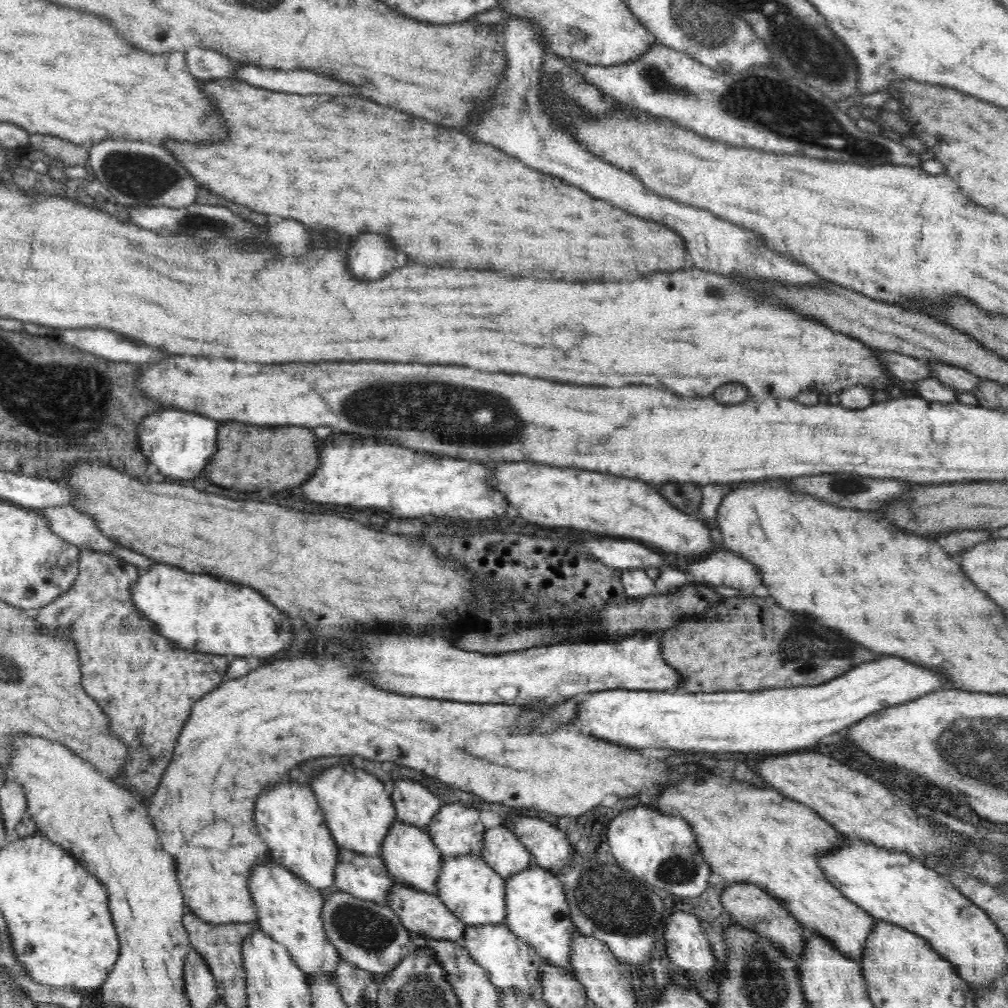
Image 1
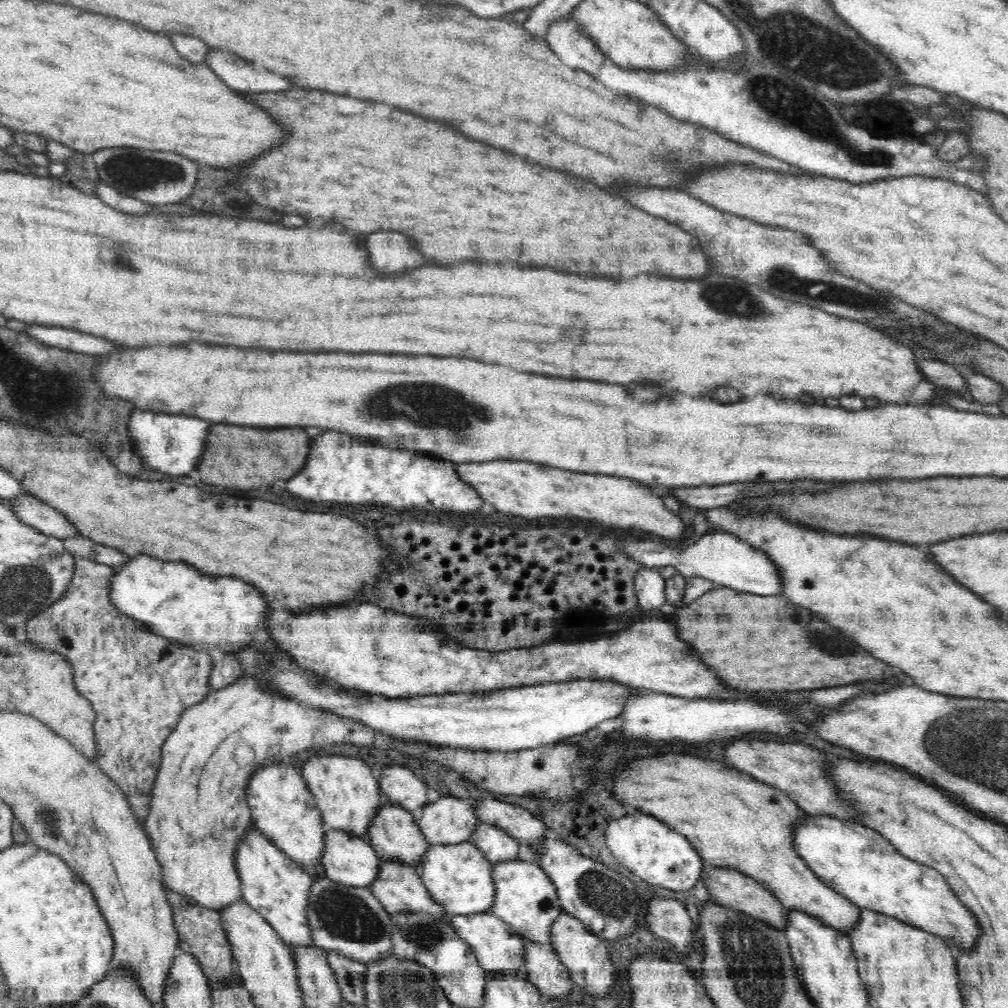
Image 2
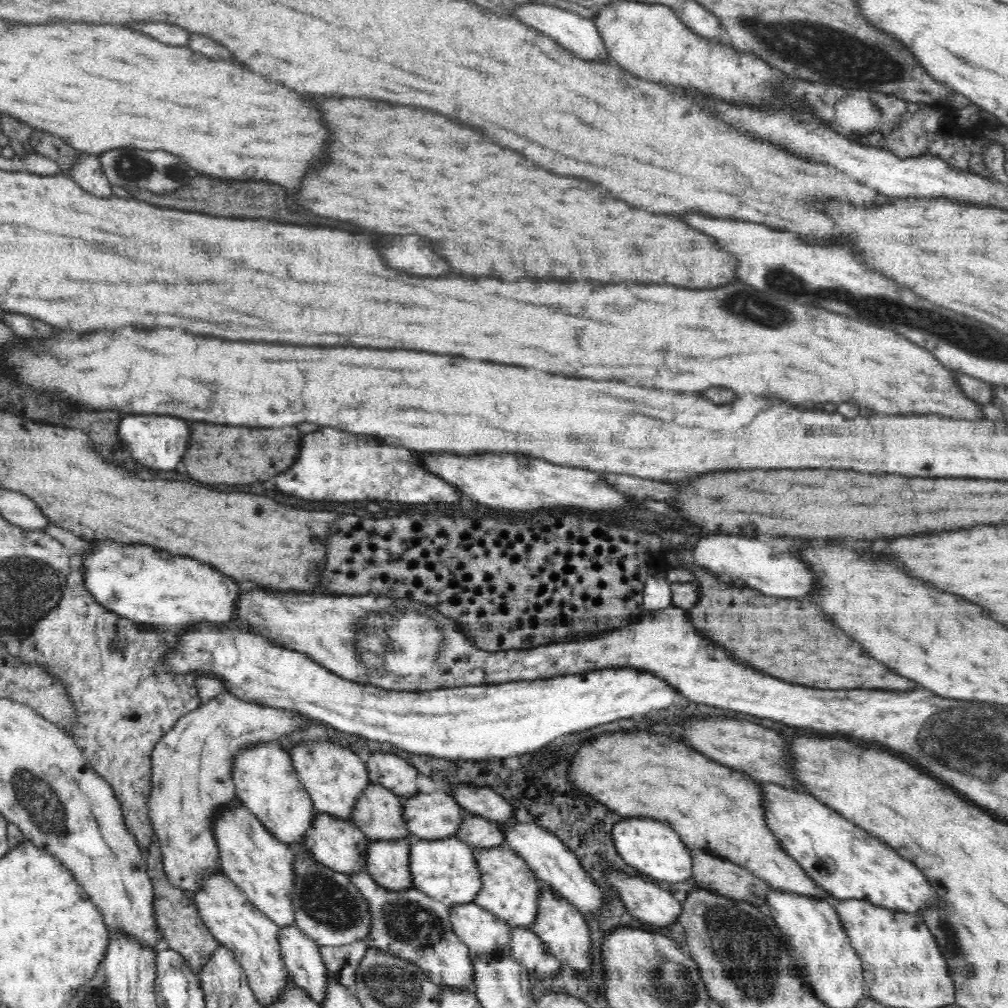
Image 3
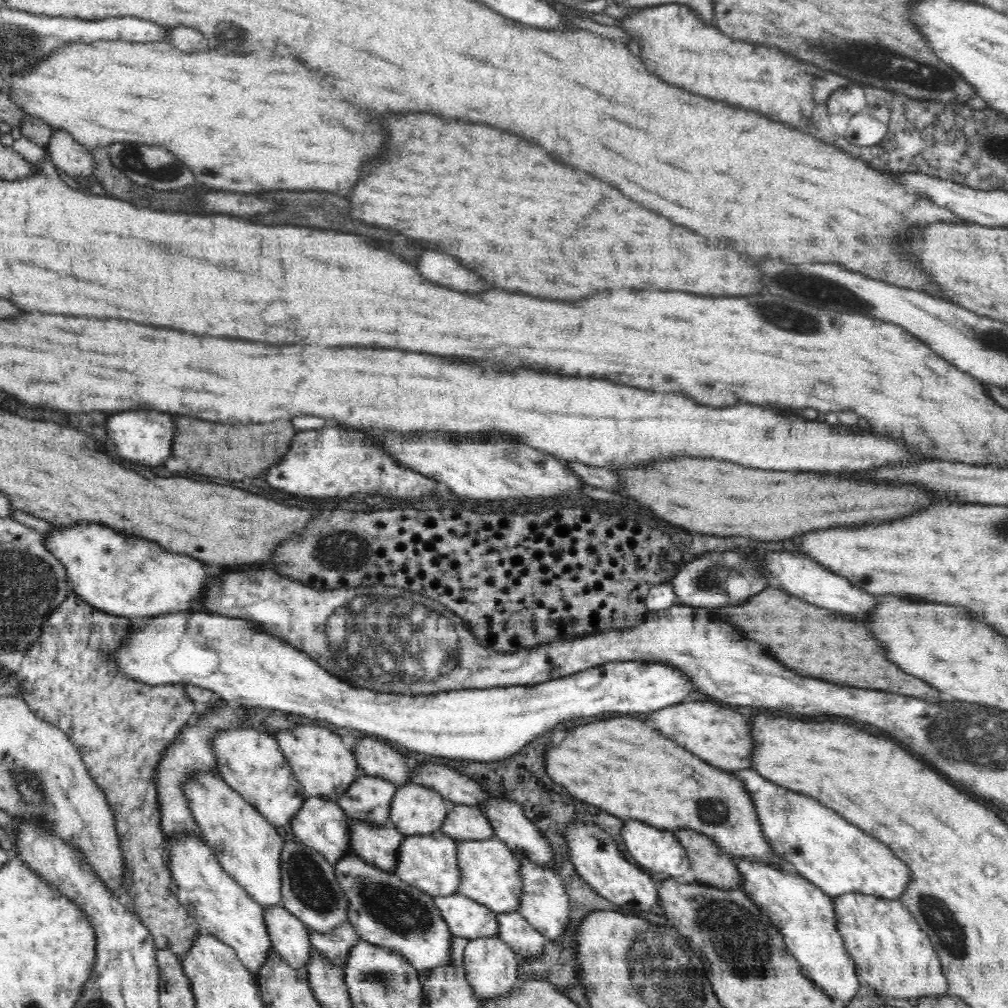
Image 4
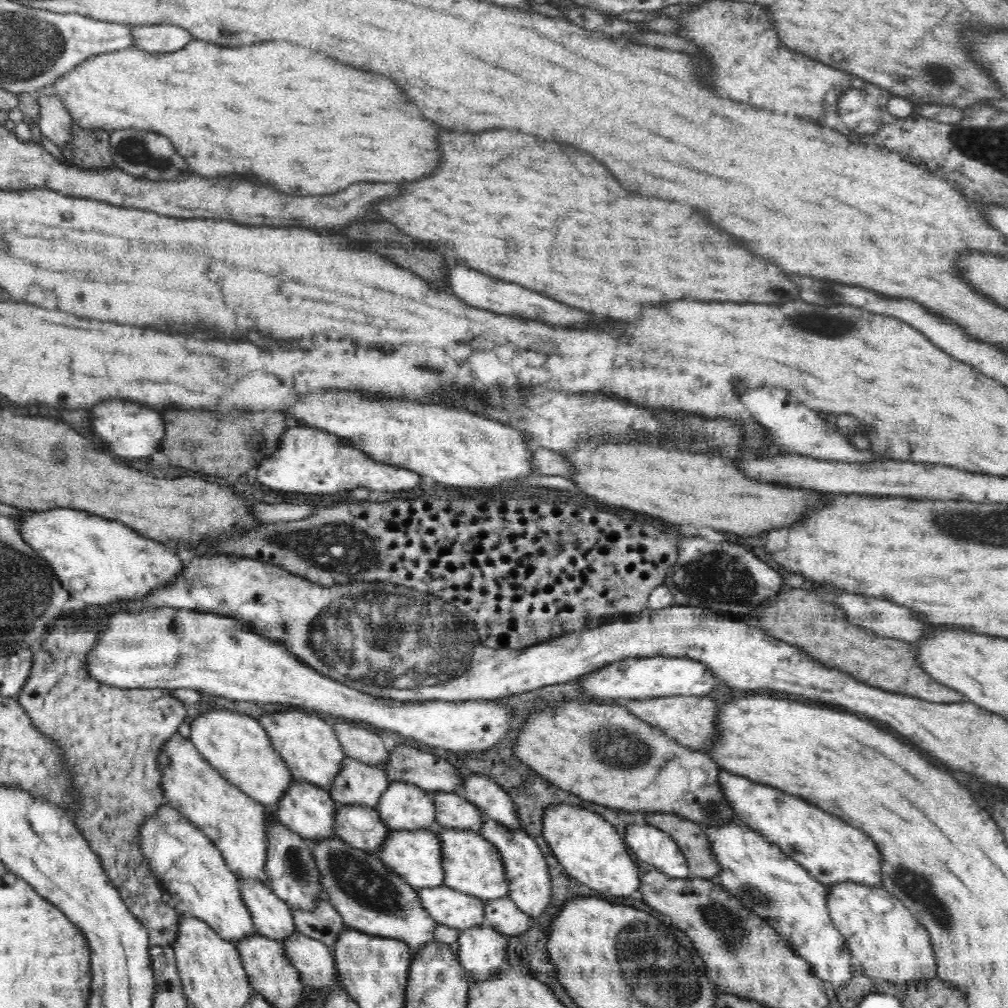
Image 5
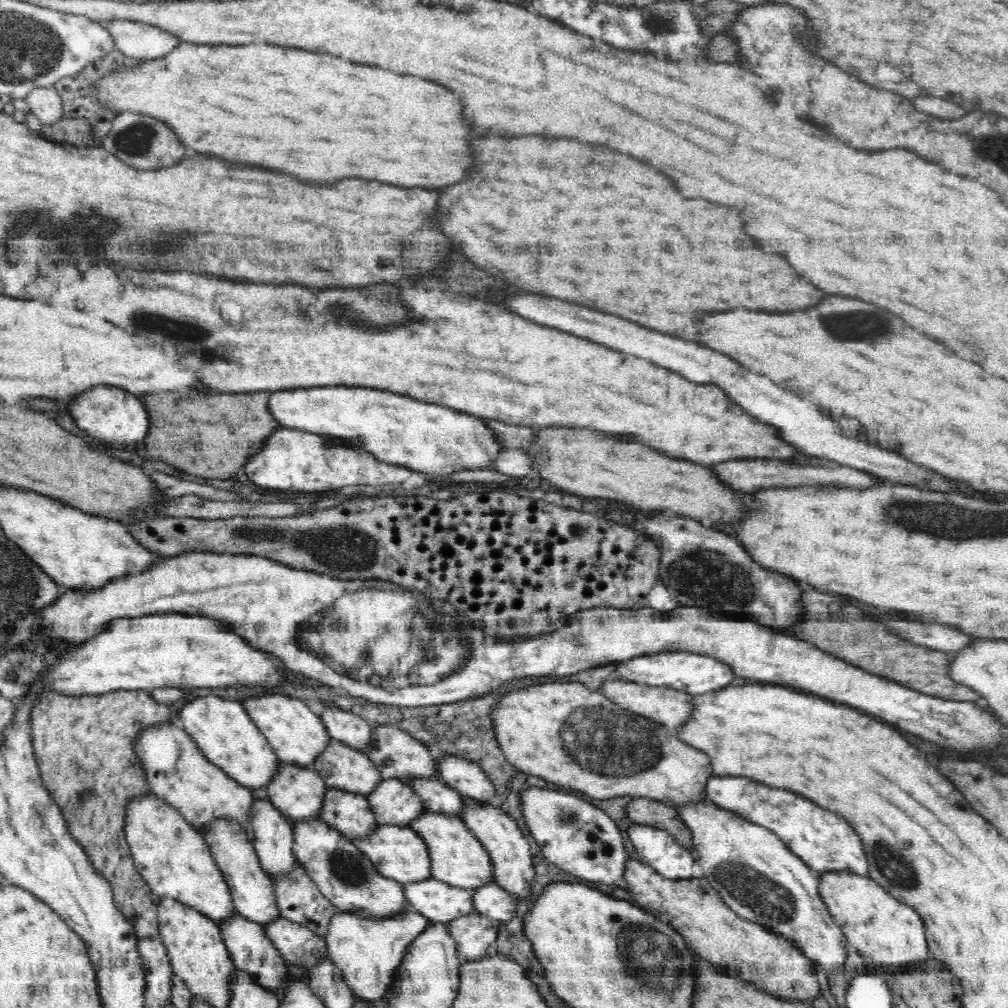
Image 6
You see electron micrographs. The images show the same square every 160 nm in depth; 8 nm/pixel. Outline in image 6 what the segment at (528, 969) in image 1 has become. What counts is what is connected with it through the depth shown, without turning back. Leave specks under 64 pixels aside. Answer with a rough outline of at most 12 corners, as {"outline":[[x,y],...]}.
{"outline":[[404,884],[411,909],[448,924],[475,910],[472,889]]}

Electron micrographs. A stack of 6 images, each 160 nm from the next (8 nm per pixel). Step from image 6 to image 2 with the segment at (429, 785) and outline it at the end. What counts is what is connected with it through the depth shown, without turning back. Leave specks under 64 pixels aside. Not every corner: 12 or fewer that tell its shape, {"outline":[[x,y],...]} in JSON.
{"outline":[[480,822],[470,842],[491,864],[519,859],[519,841]]}

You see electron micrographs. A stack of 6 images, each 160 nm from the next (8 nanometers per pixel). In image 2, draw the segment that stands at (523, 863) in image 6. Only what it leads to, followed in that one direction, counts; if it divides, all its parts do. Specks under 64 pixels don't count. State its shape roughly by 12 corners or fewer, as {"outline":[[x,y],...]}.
{"outline":[[560,912],[552,948],[583,993],[608,996],[610,945]]}

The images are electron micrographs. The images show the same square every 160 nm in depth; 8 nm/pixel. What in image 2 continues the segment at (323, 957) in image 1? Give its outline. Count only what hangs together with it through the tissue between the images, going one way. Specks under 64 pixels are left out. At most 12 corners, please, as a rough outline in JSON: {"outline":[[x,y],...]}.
{"outline":[[258,828],[234,854],[243,900],[291,946],[315,946],[314,876]]}

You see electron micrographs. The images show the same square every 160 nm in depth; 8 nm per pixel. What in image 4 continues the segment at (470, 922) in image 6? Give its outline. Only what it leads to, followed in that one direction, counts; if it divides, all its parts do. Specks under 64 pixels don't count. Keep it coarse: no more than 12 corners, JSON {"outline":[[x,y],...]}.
{"outline":[[499,936],[466,944],[465,977],[480,999],[506,998],[525,981]]}

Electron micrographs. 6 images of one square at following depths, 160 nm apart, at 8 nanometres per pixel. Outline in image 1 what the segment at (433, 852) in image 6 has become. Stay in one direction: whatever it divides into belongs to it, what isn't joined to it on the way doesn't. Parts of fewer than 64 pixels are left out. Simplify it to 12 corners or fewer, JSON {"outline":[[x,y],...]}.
{"outline":[[535,863],[506,878],[507,927],[571,969],[564,885]]}

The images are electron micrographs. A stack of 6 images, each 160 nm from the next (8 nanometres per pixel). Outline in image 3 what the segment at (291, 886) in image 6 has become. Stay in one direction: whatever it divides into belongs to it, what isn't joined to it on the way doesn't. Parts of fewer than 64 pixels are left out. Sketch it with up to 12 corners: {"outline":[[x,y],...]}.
{"outline":[[365,940],[320,946],[329,974],[356,994],[356,970]]}

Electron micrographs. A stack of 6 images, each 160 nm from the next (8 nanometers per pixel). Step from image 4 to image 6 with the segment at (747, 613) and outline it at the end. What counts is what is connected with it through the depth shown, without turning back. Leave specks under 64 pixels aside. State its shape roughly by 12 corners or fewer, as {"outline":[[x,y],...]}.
{"outline":[[810,590],[794,637],[922,694],[975,704],[954,654],[914,646]]}

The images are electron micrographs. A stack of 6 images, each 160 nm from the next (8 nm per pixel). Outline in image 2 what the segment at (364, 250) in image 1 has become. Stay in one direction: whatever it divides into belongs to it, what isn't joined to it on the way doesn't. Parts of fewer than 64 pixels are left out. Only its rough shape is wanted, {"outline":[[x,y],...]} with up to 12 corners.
{"outline":[[398,232],[366,236],[376,272],[424,266],[424,256]]}

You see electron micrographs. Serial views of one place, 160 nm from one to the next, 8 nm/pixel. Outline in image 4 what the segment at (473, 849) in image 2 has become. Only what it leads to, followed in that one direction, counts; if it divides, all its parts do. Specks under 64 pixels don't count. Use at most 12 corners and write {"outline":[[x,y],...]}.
{"outline":[[406,836],[396,874],[433,898],[457,894],[457,842]]}

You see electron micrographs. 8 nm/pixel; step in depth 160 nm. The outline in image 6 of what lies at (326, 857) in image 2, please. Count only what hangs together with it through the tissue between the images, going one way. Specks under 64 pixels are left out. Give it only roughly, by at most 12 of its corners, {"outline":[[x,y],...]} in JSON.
{"outline":[[282,762],[268,800],[292,824],[319,817],[328,790]]}

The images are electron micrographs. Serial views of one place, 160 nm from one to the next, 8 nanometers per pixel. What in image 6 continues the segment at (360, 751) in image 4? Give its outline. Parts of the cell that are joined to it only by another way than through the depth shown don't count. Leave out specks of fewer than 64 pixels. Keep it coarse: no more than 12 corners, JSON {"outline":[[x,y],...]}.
{"outline":[[336,705],[320,719],[331,738],[368,755],[372,728]]}

